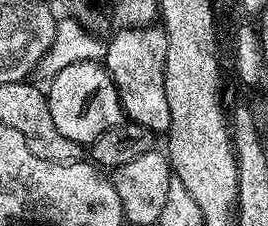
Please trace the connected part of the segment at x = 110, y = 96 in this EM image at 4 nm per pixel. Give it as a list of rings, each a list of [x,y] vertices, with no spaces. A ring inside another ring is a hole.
[[[81,59],[79,63],[68,65],[68,69],[60,69],[60,73],[49,80],[46,100],[52,121],[56,121],[56,129],[60,129],[60,133],[64,133],[70,141],[83,145],[93,143],[100,133],[104,133],[104,129],[112,129],[112,125],[124,119],[114,78],[101,62],[93,59]]]

